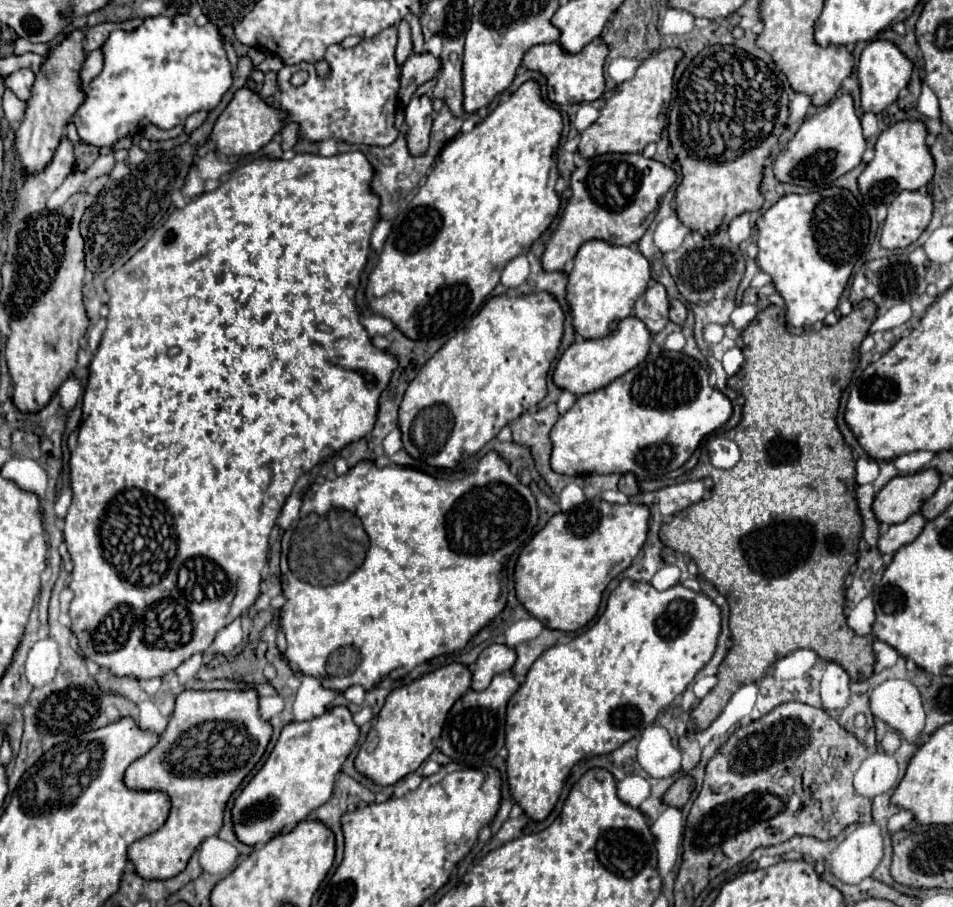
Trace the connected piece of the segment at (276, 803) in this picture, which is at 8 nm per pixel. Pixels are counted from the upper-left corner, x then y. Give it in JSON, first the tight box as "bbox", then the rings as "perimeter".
{"bbox":[231,706,359,846],"perimeter":[[[335,706],[323,716],[301,724],[287,724],[261,770],[233,802],[231,818],[237,840],[247,846],[267,844],[279,832],[293,830],[309,812],[323,806],[331,798],[335,776],[357,740],[359,728],[345,706]]]}

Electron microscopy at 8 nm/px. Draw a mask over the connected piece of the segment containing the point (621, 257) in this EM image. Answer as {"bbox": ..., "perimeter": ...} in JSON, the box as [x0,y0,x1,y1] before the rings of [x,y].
{"bbox":[567,240,651,340],"perimeter":[[[603,240],[585,242],[575,256],[575,266],[569,272],[567,282],[567,304],[575,334],[585,340],[597,340],[613,332],[617,324],[631,314],[633,304],[645,292],[649,280],[651,268],[639,250],[611,246]]]}

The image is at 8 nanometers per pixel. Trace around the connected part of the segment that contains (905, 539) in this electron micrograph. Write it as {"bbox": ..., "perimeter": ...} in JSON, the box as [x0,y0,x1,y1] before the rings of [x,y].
{"bbox":[877,514,925,554],"perimeter":[[[913,514],[909,516],[903,524],[893,524],[889,526],[889,530],[879,536],[879,542],[877,542],[877,548],[881,554],[895,554],[901,546],[913,542],[921,530],[925,526],[925,520],[921,514]]]}

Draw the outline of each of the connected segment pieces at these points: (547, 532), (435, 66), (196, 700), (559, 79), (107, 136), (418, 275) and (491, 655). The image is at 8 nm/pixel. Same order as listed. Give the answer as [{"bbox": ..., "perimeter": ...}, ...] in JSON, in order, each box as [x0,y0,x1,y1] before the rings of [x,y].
[{"bbox":[515,500,649,632],"perimeter":[[[587,500],[571,512],[549,518],[515,564],[515,594],[523,608],[547,628],[575,632],[591,622],[607,584],[621,574],[643,548],[649,530],[649,508],[643,504],[609,504]]]},{"bbox":[399,52,439,108],"perimeter":[[[429,52],[425,54],[411,54],[409,60],[401,68],[401,88],[399,88],[399,106],[405,108],[415,94],[417,86],[425,84],[427,80],[435,78],[439,72],[439,60],[431,56]]]},{"bbox":[123,690,273,880],"perimeter":[[[185,690],[177,696],[175,710],[159,742],[135,760],[123,776],[129,790],[163,790],[171,800],[165,826],[127,848],[127,858],[133,862],[137,876],[145,876],[145,880],[177,876],[177,872],[185,870],[195,848],[221,830],[229,796],[255,768],[273,732],[271,724],[259,718],[257,708],[259,698],[255,690]]]},{"bbox":[521,40,607,106],"perimeter":[[[601,40],[587,44],[577,54],[567,54],[557,44],[539,44],[525,52],[521,66],[543,74],[547,80],[547,90],[553,90],[553,94],[549,92],[547,98],[559,106],[565,106],[565,104],[581,104],[583,100],[593,102],[603,94],[603,90],[605,90],[605,78],[603,78],[605,56],[607,56],[607,48],[605,48],[605,44],[601,44]]]},{"bbox":[73,14,233,148],"perimeter":[[[179,14],[173,18],[145,18],[143,24],[131,32],[115,30],[101,46],[101,52],[103,70],[83,88],[85,102],[73,114],[73,122],[75,126],[79,126],[79,136],[87,144],[97,148],[111,146],[123,136],[141,132],[145,126],[169,130],[177,124],[185,124],[189,114],[197,110],[213,110],[221,102],[221,96],[229,90],[229,84],[233,82],[233,72],[223,50],[219,30],[211,22],[207,22],[205,26],[197,26],[195,20],[187,14]]]},{"bbox":[365,80,563,340],"perimeter":[[[527,80],[525,84],[519,86],[517,92],[513,92],[505,102],[501,102],[483,122],[479,122],[469,134],[457,134],[439,154],[439,160],[435,162],[425,184],[419,188],[417,196],[393,220],[391,234],[385,240],[383,252],[379,254],[379,262],[377,262],[375,270],[371,272],[367,288],[365,288],[365,300],[367,300],[367,306],[373,310],[373,314],[389,318],[393,322],[393,326],[397,330],[401,330],[403,336],[407,336],[409,340],[433,340],[433,338],[441,338],[445,334],[453,334],[453,332],[465,328],[469,324],[469,320],[477,314],[477,310],[483,306],[483,302],[491,294],[491,290],[499,284],[505,264],[511,262],[519,254],[527,254],[531,244],[551,226],[551,222],[555,220],[555,216],[559,212],[561,202],[559,202],[559,196],[555,194],[555,182],[559,176],[555,150],[557,150],[559,138],[561,138],[561,130],[563,130],[561,114],[557,110],[553,110],[547,102],[543,102],[539,84],[535,80]]]},{"bbox":[471,644,515,692],"perimeter":[[[491,644],[487,646],[473,668],[473,678],[471,678],[471,688],[475,692],[481,692],[489,686],[489,680],[493,680],[493,676],[501,674],[501,672],[509,672],[515,664],[515,650],[507,648],[505,644]]]}]

